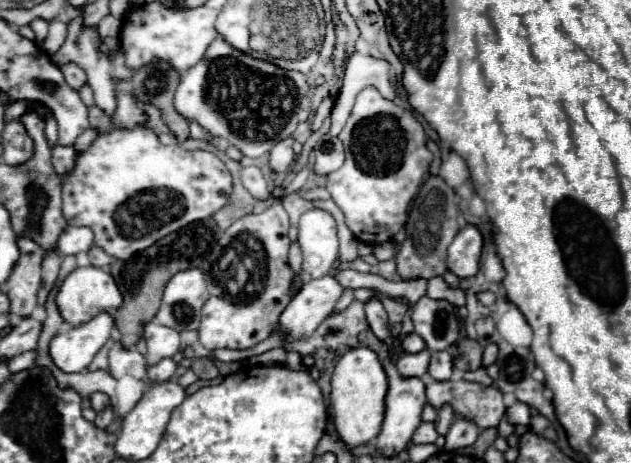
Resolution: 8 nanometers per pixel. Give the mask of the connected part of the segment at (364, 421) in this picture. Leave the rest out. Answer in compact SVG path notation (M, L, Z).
M355 347L339 357L331 377L331 413L335 431L347 445L359 447L377 437L383 425L387 387L387 373L373 349Z

